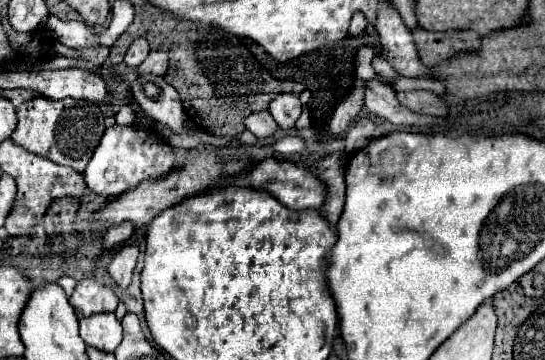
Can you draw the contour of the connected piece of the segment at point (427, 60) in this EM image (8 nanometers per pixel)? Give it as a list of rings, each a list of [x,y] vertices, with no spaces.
[[[423,27],[411,29],[415,39],[419,59],[423,65],[435,65],[453,53],[459,51],[475,51],[479,49],[479,35],[471,29],[457,29],[457,31],[427,31]]]

